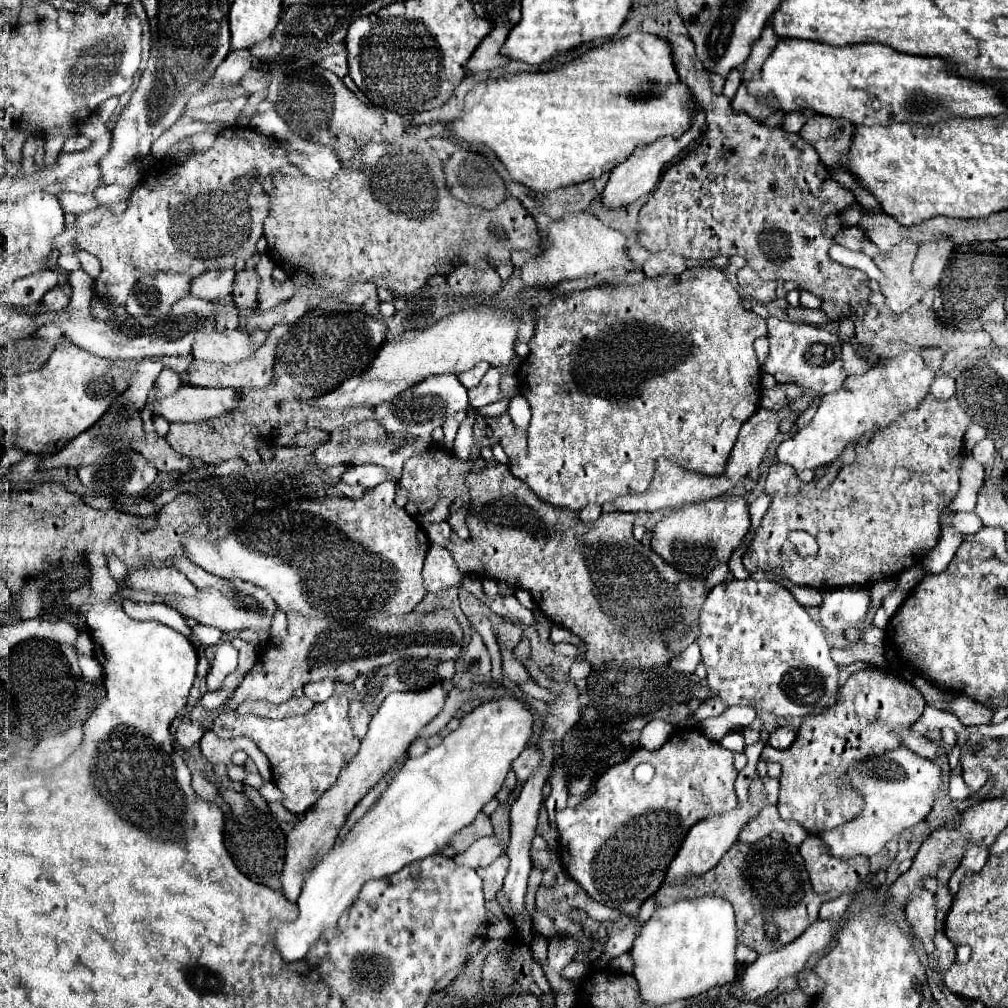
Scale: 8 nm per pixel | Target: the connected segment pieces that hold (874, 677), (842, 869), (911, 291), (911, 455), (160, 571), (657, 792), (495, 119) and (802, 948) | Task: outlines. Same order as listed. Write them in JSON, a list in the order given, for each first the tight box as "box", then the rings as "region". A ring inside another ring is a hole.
[{"box":[761,669,925,833],"region":[[[863,669],[853,673],[831,709],[803,719],[799,735],[789,749],[779,751],[765,745],[761,757],[781,765],[779,815],[801,823],[809,833],[835,829],[851,817],[857,817],[859,809],[863,809],[863,799],[841,783],[843,773],[847,773],[855,761],[899,747],[897,731],[909,729],[921,717],[923,709],[925,699],[917,687],[903,683],[891,671]]]},{"box":[799,835,869,893],"region":[[[809,835],[801,843],[799,851],[801,851],[801,857],[805,859],[805,867],[815,893],[827,893],[835,887],[839,891],[843,891],[845,887],[855,889],[855,885],[859,881],[865,881],[869,873],[869,859],[853,857],[851,861],[851,859],[831,857],[823,853],[823,843],[815,835]],[[847,881],[851,881],[851,885],[847,885]]]},{"box":[875,239,929,313],"region":[[[911,239],[897,243],[889,253],[879,253],[875,265],[881,269],[885,279],[879,283],[885,303],[893,313],[903,313],[915,303],[919,303],[929,291],[923,285],[917,285],[913,279],[913,261],[919,245]]]},{"box":[743,395,971,591],"region":[[[927,395],[915,409],[903,413],[895,423],[881,429],[865,445],[859,445],[855,449],[855,463],[841,467],[835,481],[823,491],[817,489],[815,481],[803,483],[791,465],[771,465],[765,491],[773,497],[773,503],[743,555],[745,569],[749,573],[759,569],[775,571],[793,585],[827,591],[849,585],[873,585],[881,579],[907,571],[911,565],[917,565],[919,558],[925,557],[939,541],[939,505],[943,511],[959,493],[961,463],[965,457],[963,435],[969,425],[971,417],[961,409],[957,397],[935,399],[933,395]],[[791,531],[805,531],[813,535],[819,543],[817,555],[801,557],[789,541]]]},{"box":[123,567,197,597],"region":[[[155,567],[155,569],[137,569],[127,573],[123,579],[125,587],[143,589],[155,595],[181,595],[193,597],[197,593],[195,585],[173,567]]]},{"box":[557,729,737,915],"region":[[[681,729],[673,733],[673,737],[657,753],[639,749],[627,761],[607,769],[607,773],[603,773],[603,777],[597,781],[595,793],[591,797],[581,801],[577,807],[567,807],[557,813],[557,851],[565,871],[597,903],[627,915],[635,915],[641,905],[663,885],[667,869],[675,859],[687,831],[709,815],[727,813],[737,807],[735,779],[737,769],[733,765],[733,753],[695,729]],[[642,763],[652,765],[655,770],[652,779],[646,783],[640,783],[634,778],[635,767]]]},{"box":[445,33,693,193],"region":[[[631,33],[621,39],[607,39],[603,45],[585,51],[577,59],[559,63],[549,71],[515,73],[477,81],[465,95],[461,119],[449,123],[445,137],[457,141],[461,147],[473,143],[485,145],[505,165],[513,181],[545,193],[599,179],[601,173],[625,161],[635,147],[653,143],[665,135],[683,133],[687,121],[691,121],[689,109],[685,109],[687,101],[693,101],[693,93],[679,83],[675,67],[671,65],[667,41],[649,33]]]},{"box":[731,919,831,1001],"region":[[[817,919],[817,921],[815,921],[799,939],[795,939],[791,945],[785,945],[783,949],[777,949],[777,951],[773,951],[773,953],[759,955],[755,963],[747,965],[747,969],[745,969],[745,971],[741,973],[741,977],[739,977],[739,983],[733,985],[731,995],[733,995],[735,999],[739,999],[739,1001],[757,1001],[759,997],[763,997],[763,995],[767,995],[771,989],[775,989],[775,985],[777,985],[783,977],[787,977],[787,975],[791,975],[791,973],[799,973],[799,971],[805,967],[807,959],[809,959],[811,955],[815,955],[817,951],[825,949],[825,947],[829,945],[829,941],[831,941],[831,923]]]}]

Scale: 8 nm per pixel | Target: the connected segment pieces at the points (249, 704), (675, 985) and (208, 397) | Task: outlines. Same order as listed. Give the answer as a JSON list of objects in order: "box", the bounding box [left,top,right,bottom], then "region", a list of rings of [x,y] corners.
[{"box":[211,695,359,815],"region":[[[333,695],[327,701],[317,703],[309,713],[299,717],[273,715],[275,713],[273,707],[277,705],[283,703],[243,701],[235,709],[225,709],[224,705],[225,711],[217,715],[211,731],[221,739],[223,737],[253,739],[255,745],[267,755],[271,763],[273,783],[283,793],[285,809],[295,815],[303,815],[335,783],[339,771],[357,753],[359,739],[355,737],[353,727],[349,723],[349,699],[345,695]]]},{"box":[631,897,739,1007],"region":[[[699,897],[659,907],[641,927],[631,949],[635,961],[633,977],[639,983],[641,999],[661,1007],[677,999],[695,997],[711,987],[733,983],[739,971],[735,949],[737,925],[733,907],[725,899]]]},{"box":[151,385,237,421],"region":[[[183,385],[173,395],[151,401],[153,417],[173,421],[207,421],[225,415],[237,405],[233,389],[205,389]]]}]

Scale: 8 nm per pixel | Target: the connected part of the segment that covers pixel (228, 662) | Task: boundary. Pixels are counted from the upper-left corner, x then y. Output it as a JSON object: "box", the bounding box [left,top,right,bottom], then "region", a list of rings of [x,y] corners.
{"box":[207,641,237,691],"region":[[[229,641],[219,643],[217,651],[215,651],[215,659],[213,659],[213,667],[207,675],[207,689],[209,691],[217,691],[221,689],[225,677],[229,675],[229,671],[233,671],[237,667],[237,651],[233,649],[233,645]]]}

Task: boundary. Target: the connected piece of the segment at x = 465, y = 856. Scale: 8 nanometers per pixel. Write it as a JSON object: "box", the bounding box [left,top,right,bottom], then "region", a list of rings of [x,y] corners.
{"box":[455,837,503,869],"region":[[[483,837],[475,841],[465,853],[455,855],[455,863],[479,869],[479,867],[491,865],[499,855],[503,855],[503,849],[499,847],[497,837]]]}

